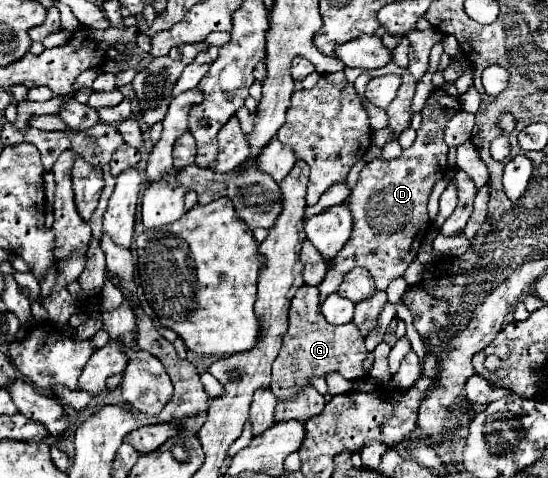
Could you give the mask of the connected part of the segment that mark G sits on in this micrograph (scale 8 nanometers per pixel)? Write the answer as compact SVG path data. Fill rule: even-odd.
M302 286L302 288L298 288L298 292L296 292L296 296L292 300L292 306L290 306L290 326L288 326L288 332L284 336L280 354L278 354L278 358L274 360L274 366L272 366L272 384L270 384L270 390L280 400L292 400L294 394L302 386L308 386L308 382L314 376L326 376L328 372L340 372L346 380L364 378L364 376L368 376L368 372L364 370L366 356L368 356L368 352L366 352L366 346L364 346L364 338L360 336L356 324L350 322L344 328L328 324L326 318L322 318L322 312L320 312L320 294L318 294L318 288L316 286Z

